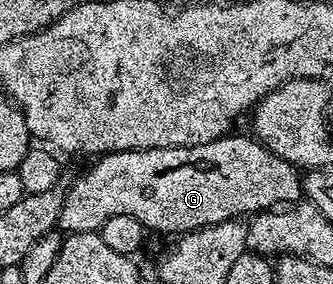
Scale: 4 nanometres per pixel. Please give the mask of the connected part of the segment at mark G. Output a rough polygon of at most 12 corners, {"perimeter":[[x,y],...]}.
{"perimeter":[[255,138],[109,151],[58,227],[185,233],[299,200]]}

